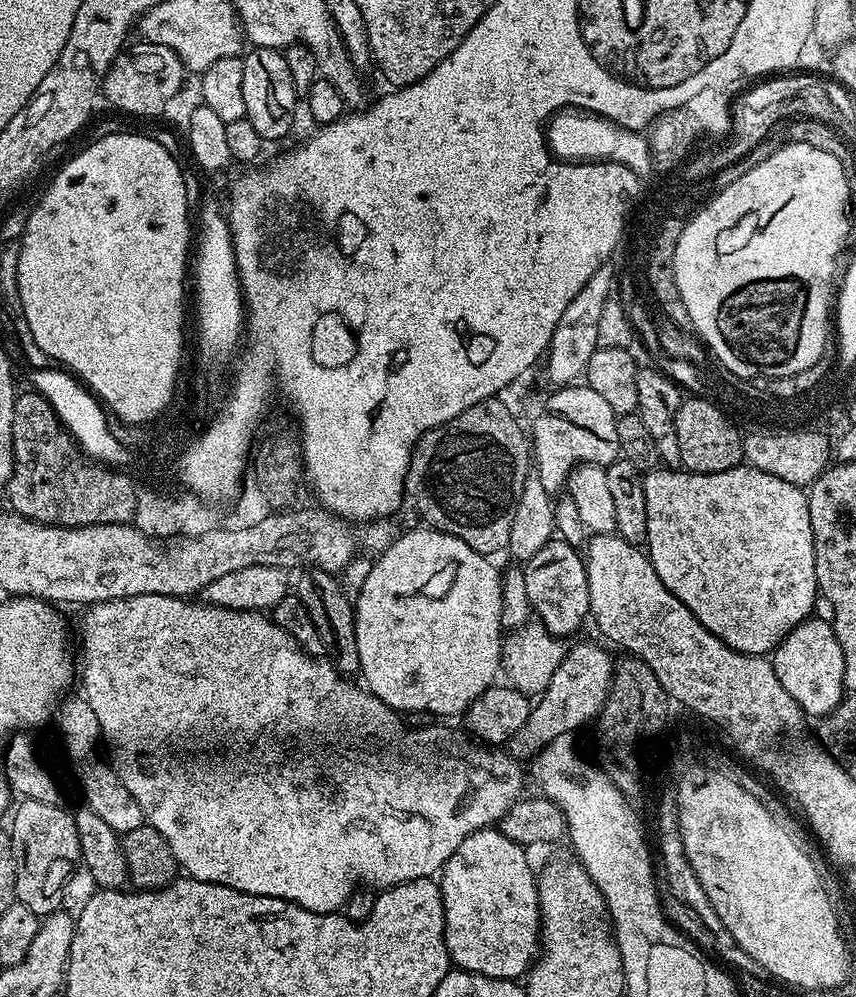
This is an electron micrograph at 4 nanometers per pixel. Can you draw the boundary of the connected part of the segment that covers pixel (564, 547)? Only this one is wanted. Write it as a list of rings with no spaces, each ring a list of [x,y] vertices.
[[[551,538],[533,557],[523,565],[522,571],[525,576],[526,594],[531,600],[531,611],[535,619],[543,624],[544,629],[551,636],[568,638],[571,632],[576,631],[583,620],[589,619],[588,611],[588,583],[586,582],[586,570],[584,569],[583,555],[577,549],[571,548],[561,538]]]

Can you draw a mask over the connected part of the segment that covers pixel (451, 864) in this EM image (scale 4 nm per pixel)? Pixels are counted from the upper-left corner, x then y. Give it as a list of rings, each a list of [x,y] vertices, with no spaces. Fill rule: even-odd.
[[[489,826],[470,833],[462,842],[462,846],[458,846],[458,850],[454,850],[454,854],[450,854],[450,858],[444,863],[444,867],[440,869],[438,883],[440,885],[442,906],[444,907],[444,942],[448,951],[449,961],[457,969],[465,972],[477,972],[483,976],[498,978],[499,980],[516,980],[523,977],[537,959],[538,937],[540,934],[540,907],[538,906],[534,868],[532,872],[531,866],[528,865],[528,856],[524,852],[527,852],[525,845],[515,844],[510,838],[506,838],[506,834],[500,832],[499,827]]]

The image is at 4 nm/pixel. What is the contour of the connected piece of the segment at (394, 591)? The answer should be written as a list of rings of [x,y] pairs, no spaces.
[[[431,526],[412,528],[409,532],[401,531],[392,543],[375,557],[372,569],[364,576],[360,584],[360,593],[354,596],[354,638],[356,639],[356,653],[360,663],[359,675],[364,676],[363,683],[369,692],[382,701],[386,707],[397,713],[404,712],[433,712],[436,716],[454,716],[467,711],[476,697],[495,685],[496,671],[502,668],[502,608],[504,580],[502,572],[491,564],[489,557],[483,552],[476,552],[466,542],[454,538],[445,532],[439,532]]]

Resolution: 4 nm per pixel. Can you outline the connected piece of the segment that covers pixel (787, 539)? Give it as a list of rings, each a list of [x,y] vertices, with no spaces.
[[[657,466],[643,473],[644,493],[646,494],[646,530],[648,538],[646,551],[654,570],[658,570],[658,578],[672,591],[672,596],[678,598],[726,646],[744,652],[748,656],[767,657],[775,652],[779,644],[793,630],[813,615],[812,607],[818,600],[818,585],[816,583],[816,567],[814,566],[814,530],[810,526],[810,506],[808,493],[799,484],[791,484],[774,474],[766,474],[766,470],[758,470],[751,466],[737,466],[721,472],[689,472],[673,470],[668,466]]]

